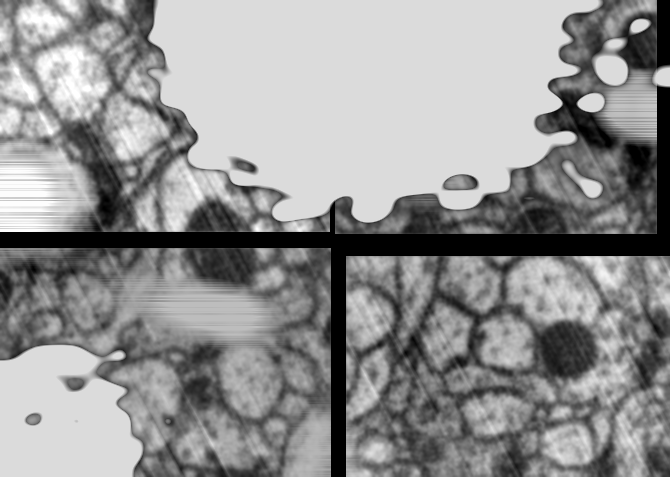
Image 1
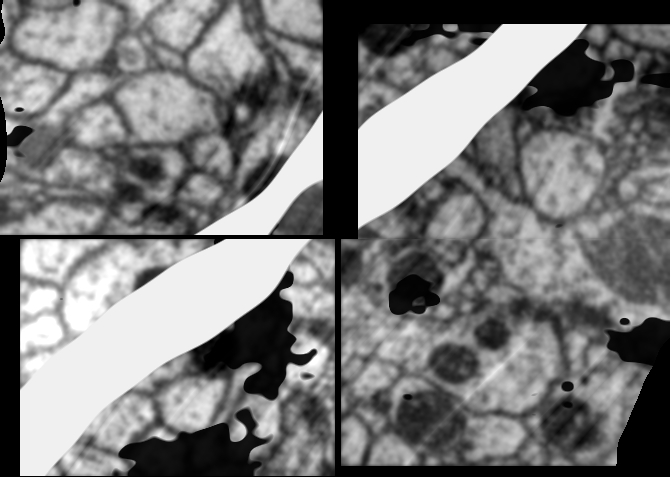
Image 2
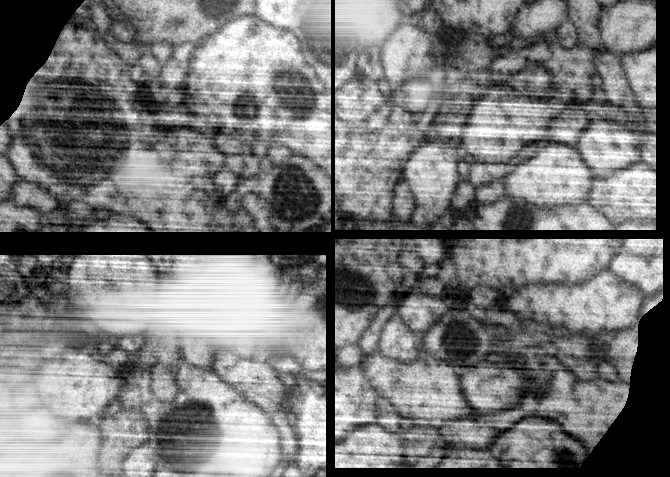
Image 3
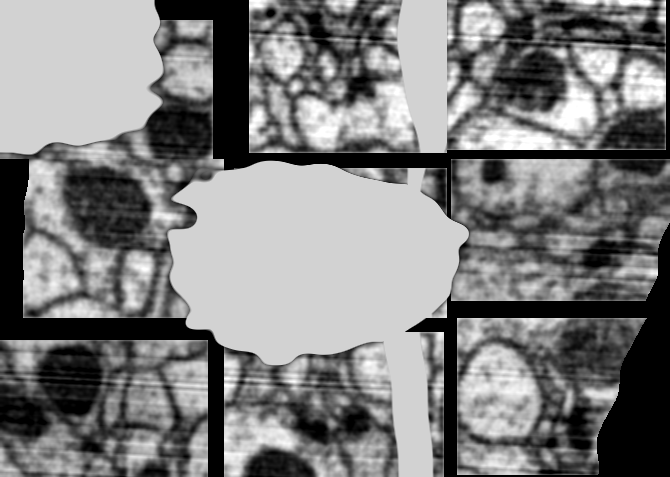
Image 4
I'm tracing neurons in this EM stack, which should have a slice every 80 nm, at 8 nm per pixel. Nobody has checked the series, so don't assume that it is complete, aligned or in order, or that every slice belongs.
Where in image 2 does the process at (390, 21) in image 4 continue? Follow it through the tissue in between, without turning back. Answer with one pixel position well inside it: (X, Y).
(348, 440)

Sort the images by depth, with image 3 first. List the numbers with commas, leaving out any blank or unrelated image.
3, 2, 1, 4

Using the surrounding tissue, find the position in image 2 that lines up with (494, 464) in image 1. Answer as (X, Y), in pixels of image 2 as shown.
(303, 432)

